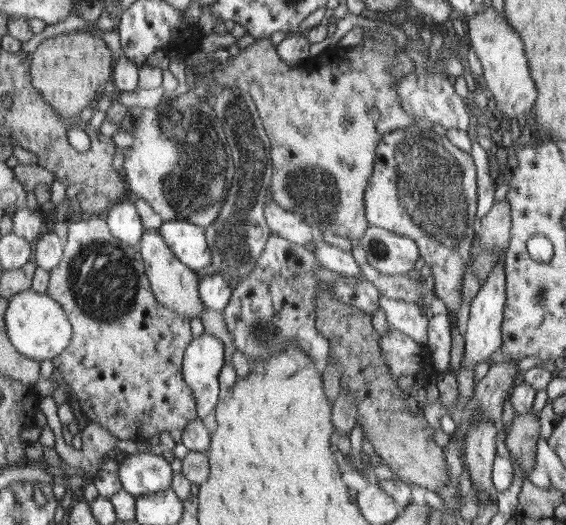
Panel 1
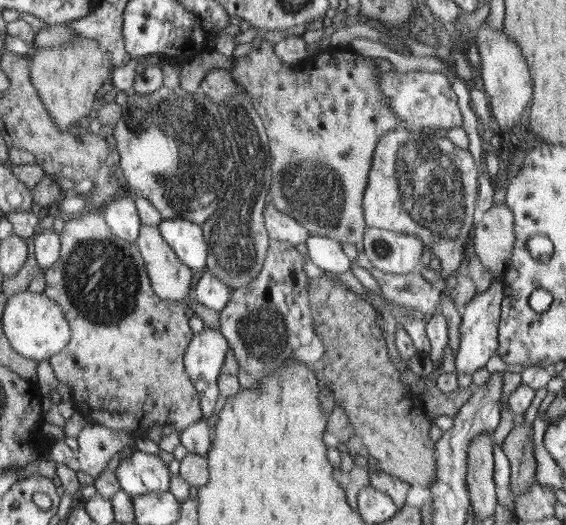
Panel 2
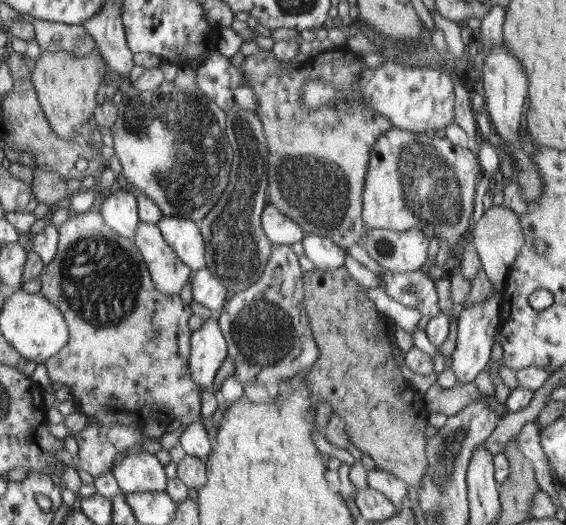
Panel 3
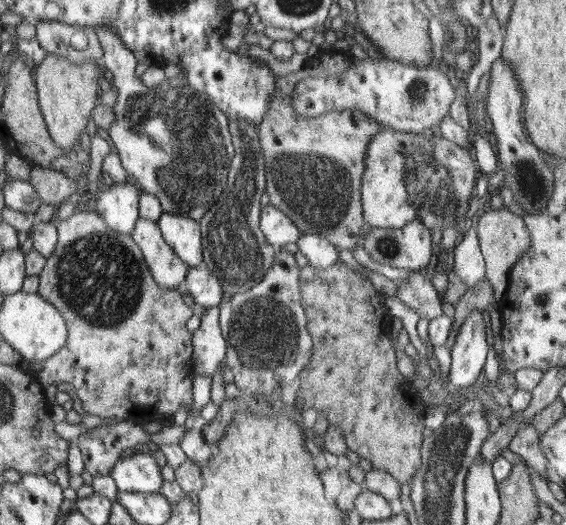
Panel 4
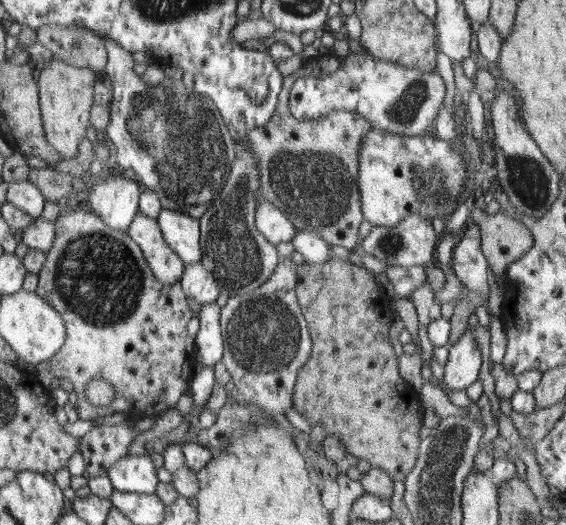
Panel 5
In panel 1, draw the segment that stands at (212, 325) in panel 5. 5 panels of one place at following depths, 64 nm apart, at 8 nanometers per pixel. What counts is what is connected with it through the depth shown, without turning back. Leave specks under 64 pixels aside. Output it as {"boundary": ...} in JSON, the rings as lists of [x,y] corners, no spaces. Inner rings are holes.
{"boundary":[[[206,332],[185,350],[185,380],[197,399],[197,416],[204,420],[218,402],[218,374],[225,363],[225,346]]]}

